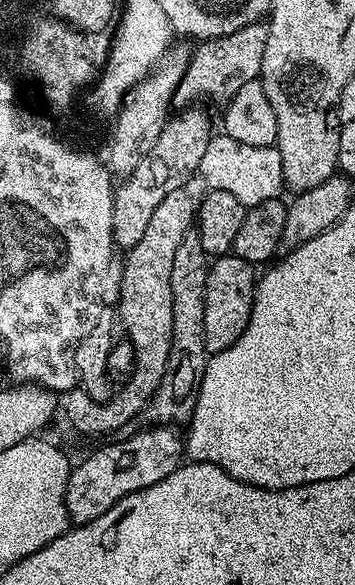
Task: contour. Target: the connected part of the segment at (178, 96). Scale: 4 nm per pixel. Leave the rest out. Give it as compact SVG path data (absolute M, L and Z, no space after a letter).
M259 21L251 22L246 28L238 28L238 32L228 34L225 38L203 39L197 45L200 47L191 51L188 67L172 96L171 105L187 108L193 104L208 104L204 102L227 103L234 96L234 92L242 88L242 84L250 84L259 79L267 35L267 25Z

